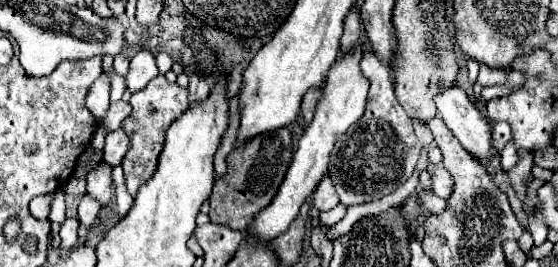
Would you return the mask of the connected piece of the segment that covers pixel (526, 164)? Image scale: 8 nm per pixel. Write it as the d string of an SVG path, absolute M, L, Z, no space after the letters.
M517 152L519 154L519 162L513 170L509 170L509 180L513 184L513 190L517 192L519 200L525 204L527 202L527 186L523 186L523 180L531 174L533 168L533 154L531 152Z

